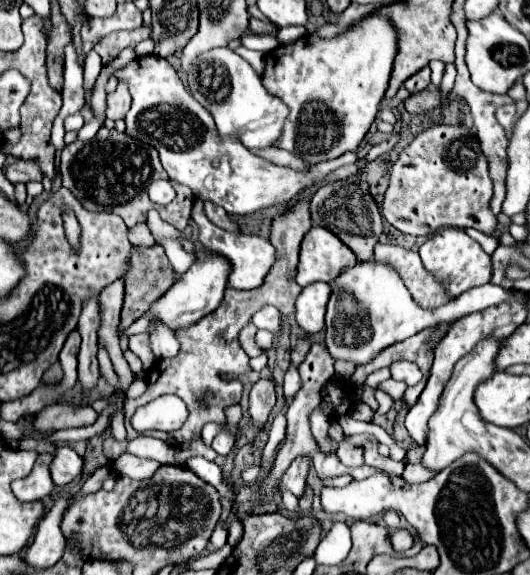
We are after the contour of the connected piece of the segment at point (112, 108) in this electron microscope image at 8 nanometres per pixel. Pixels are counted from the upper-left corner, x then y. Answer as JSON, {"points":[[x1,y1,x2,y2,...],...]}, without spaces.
{"points":[[124,83,118,85,118,89,108,95,108,109,106,109,106,117,112,121,124,119,126,113,130,109,130,95,128,95,128,87,124,87]]}

